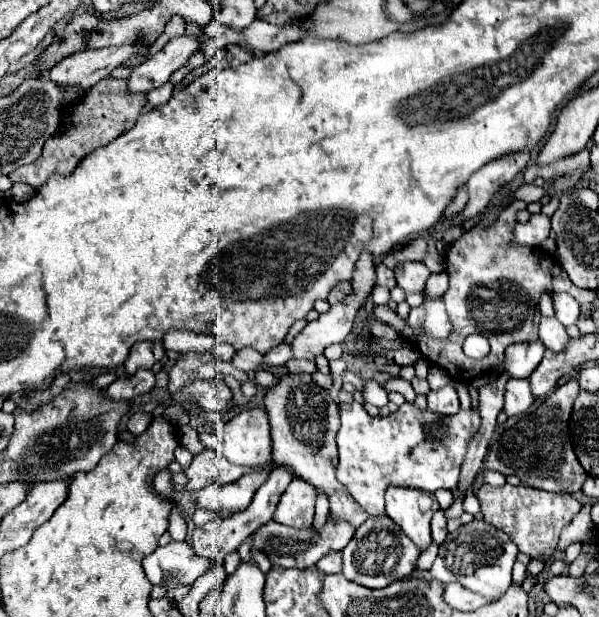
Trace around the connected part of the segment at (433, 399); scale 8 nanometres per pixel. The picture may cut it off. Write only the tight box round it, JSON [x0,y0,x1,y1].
[427,384,459,416]

